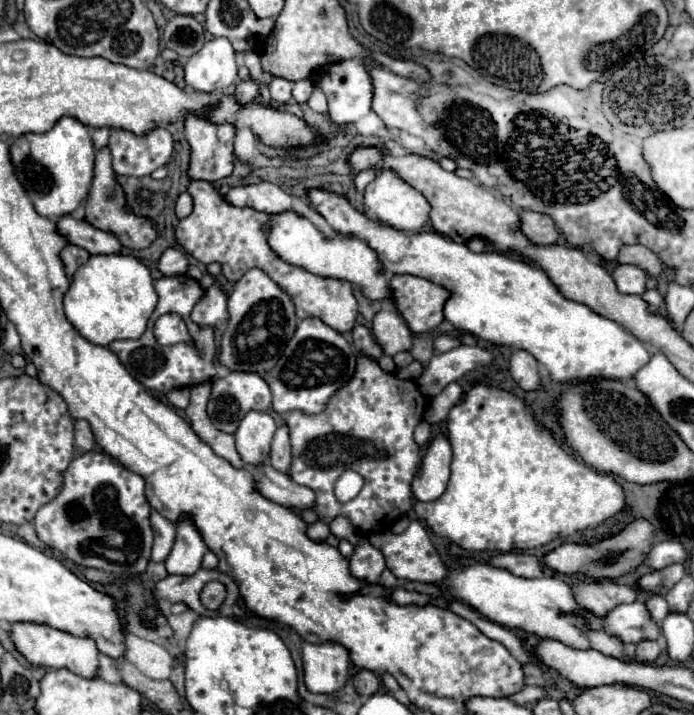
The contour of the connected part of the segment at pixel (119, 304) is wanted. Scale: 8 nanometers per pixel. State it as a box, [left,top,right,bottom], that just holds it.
[63,254,157,346]

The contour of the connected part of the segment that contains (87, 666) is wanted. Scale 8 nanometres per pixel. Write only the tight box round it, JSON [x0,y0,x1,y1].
[11,622,99,678]

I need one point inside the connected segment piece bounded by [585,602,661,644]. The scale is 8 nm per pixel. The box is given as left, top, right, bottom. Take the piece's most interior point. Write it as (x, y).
(631, 622)

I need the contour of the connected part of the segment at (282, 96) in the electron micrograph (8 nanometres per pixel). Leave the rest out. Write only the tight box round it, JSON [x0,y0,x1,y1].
[269,78,293,104]

